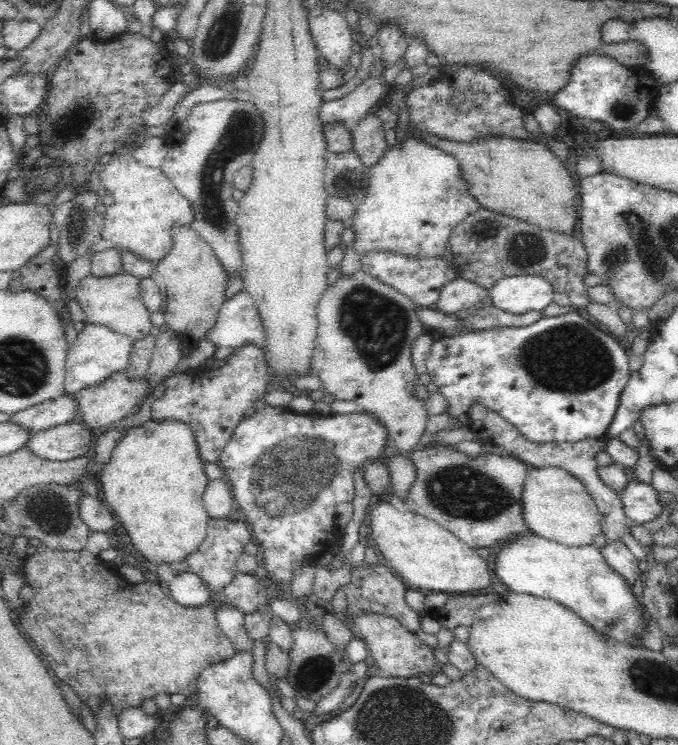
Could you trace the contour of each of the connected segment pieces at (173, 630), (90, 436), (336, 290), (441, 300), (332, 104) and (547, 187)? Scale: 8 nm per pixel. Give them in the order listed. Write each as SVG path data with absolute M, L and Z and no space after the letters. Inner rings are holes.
M41 543L34 554L27 554L22 559L21 574L25 584L32 587L33 596L24 603L23 611L14 611L16 624L36 644L36 651L40 652L40 658L53 676L72 688L82 705L86 704L95 717L104 702L111 704L118 717L126 708L141 707L146 700L154 701L158 694L192 694L204 668L226 662L237 653L234 643L229 642L218 628L215 618L217 604L230 601L248 614L270 601L266 580L242 572L220 594L212 596L207 604L186 608L174 601L156 578L132 583L99 555L90 554L85 548L76 552L54 550Z
M78 419L70 423L35 432L25 442L25 450L46 460L63 461L87 456L96 433Z
M358 270L350 278L338 278L333 287L327 287L316 307L316 344L312 350L312 360L308 372L322 383L321 389L332 394L336 400L356 403L359 410L376 413L386 424L389 436L395 440L395 451L386 457L386 465L394 493L394 502L400 503L412 482L416 480L416 470L407 454L419 447L418 440L426 427L428 415L424 402L418 401L415 391L419 377L412 365L413 342L423 334L423 324L418 320L416 305L395 288L372 278Z
M454 277L441 288L432 308L446 314L457 313L470 306L480 305L482 298L486 296L486 288L464 278Z
M375 62L371 75L363 81L354 91L349 92L343 98L323 102L319 108L321 126L328 126L339 122L352 132L353 128L367 116L382 98L390 92L391 86L381 84L371 77L377 75L383 66Z
M418 127L409 129L409 132L410 137L420 139L430 148L440 148L442 152L454 156L459 166L459 177L465 182L465 190L480 208L572 235L572 226L578 222L576 182L568 175L564 163L546 147L508 136L456 142L430 134L426 129L420 131Z

